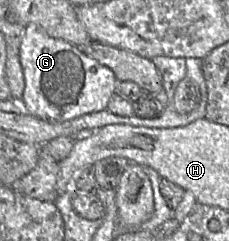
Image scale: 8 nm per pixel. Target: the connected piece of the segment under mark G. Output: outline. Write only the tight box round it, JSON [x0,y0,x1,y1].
[19,25,118,122]

